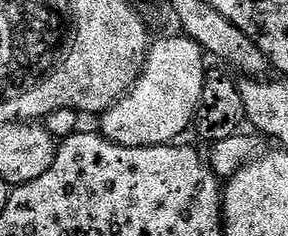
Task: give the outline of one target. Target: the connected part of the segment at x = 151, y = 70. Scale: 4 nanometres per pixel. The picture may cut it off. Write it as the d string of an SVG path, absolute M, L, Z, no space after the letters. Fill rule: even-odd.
M164 37L161 41L151 42L148 56L144 59L144 67L131 89L120 97L105 113L99 114L98 132L110 143L118 143L122 147L154 147L155 145L170 145L183 135L195 122L196 108L202 97L202 87L206 76L204 69L205 54L200 45L188 37Z

